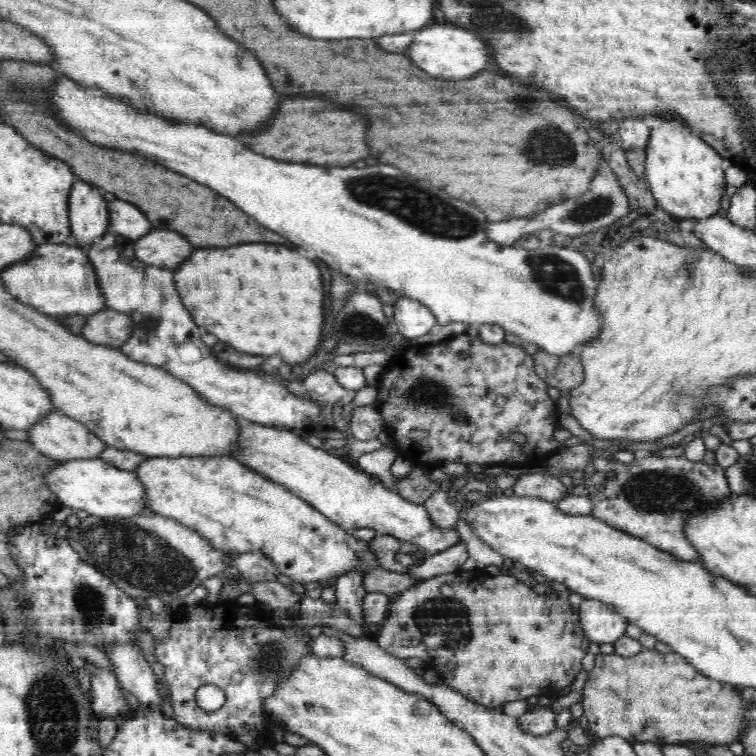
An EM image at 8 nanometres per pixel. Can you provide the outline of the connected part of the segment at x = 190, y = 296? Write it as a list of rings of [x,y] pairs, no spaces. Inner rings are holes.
[[[240,244],[234,248],[200,248],[194,250],[194,260],[186,260],[173,271],[177,291],[186,302],[193,321],[228,342],[238,352],[274,356],[280,354],[288,364],[304,362],[318,350],[320,342],[320,302],[324,290],[320,288],[320,270],[312,257],[304,258],[300,252],[276,244]]]

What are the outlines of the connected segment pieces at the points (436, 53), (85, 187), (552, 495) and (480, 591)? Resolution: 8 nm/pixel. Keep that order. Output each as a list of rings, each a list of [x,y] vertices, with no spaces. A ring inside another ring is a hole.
[[[434,26],[434,28],[426,28],[426,32],[414,32],[412,44],[404,54],[414,64],[418,64],[418,68],[422,68],[424,72],[444,80],[470,78],[486,70],[486,64],[490,60],[490,52],[486,44],[480,38],[476,38],[472,32],[458,26]]]
[[[80,177],[76,178],[70,190],[69,220],[71,242],[87,250],[87,246],[91,244],[92,240],[96,240],[104,232],[110,230],[109,203],[104,199],[103,191],[98,186],[90,183],[90,181],[80,179]]]
[[[527,474],[515,482],[513,489],[518,497],[530,496],[558,502],[570,494],[572,488],[566,488],[560,479],[553,475]]]
[[[459,570],[455,573],[440,574],[430,579],[420,580],[415,585],[412,585],[407,591],[397,593],[393,596],[388,609],[387,617],[378,625],[380,632],[377,641],[382,650],[392,653],[392,655],[401,658],[420,658],[425,661],[426,669],[433,669],[439,673],[443,683],[448,687],[456,689],[462,695],[466,696],[468,700],[477,702],[486,709],[501,709],[506,702],[513,700],[524,700],[532,695],[543,697],[545,701],[550,700],[563,686],[572,684],[576,674],[581,670],[581,660],[584,655],[590,650],[591,641],[584,633],[584,627],[580,625],[579,609],[575,609],[568,599],[568,593],[562,593],[554,596],[553,594],[538,595],[532,591],[532,587],[517,580],[512,575],[502,574],[500,576],[491,576],[488,579],[488,588],[490,589],[490,596],[484,596],[484,583],[474,584],[474,596],[472,596],[472,588],[468,587],[468,580],[470,574]]]

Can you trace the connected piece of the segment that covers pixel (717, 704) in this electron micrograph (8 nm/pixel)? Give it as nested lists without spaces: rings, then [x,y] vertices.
[[[644,649],[631,657],[598,652],[582,693],[583,723],[588,730],[600,738],[621,736],[632,746],[638,742],[654,742],[661,746],[687,741],[728,746],[728,742],[736,742],[750,726],[744,714],[744,695],[740,698],[730,684],[702,674],[677,652],[663,654],[655,649]]]

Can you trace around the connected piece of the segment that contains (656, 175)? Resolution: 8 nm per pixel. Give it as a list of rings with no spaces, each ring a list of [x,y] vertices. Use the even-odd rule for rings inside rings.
[[[653,120],[654,128],[651,129],[648,144],[645,146],[645,178],[658,206],[672,216],[677,216],[680,221],[695,220],[702,223],[713,219],[713,216],[718,214],[720,201],[728,185],[725,181],[725,170],[722,168],[723,156],[720,156],[714,148],[710,148],[698,134],[686,132],[686,128],[682,128],[680,124],[666,124],[666,120],[660,124],[662,126],[658,128],[658,122]]]

